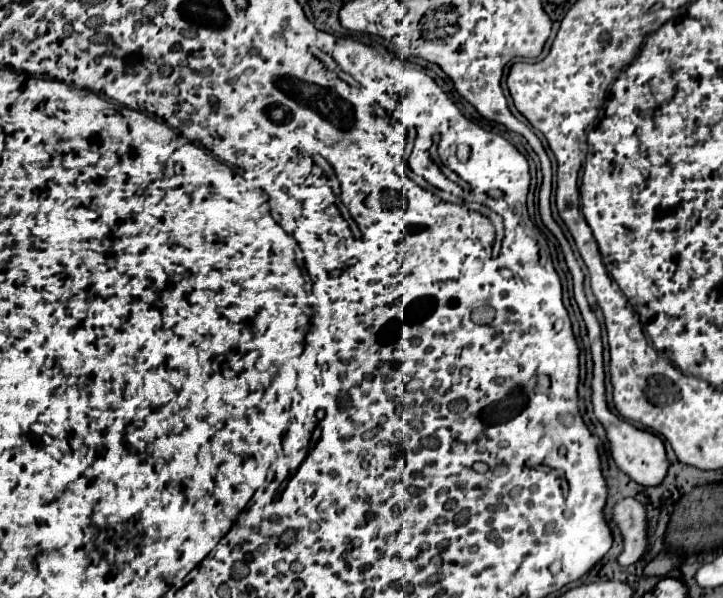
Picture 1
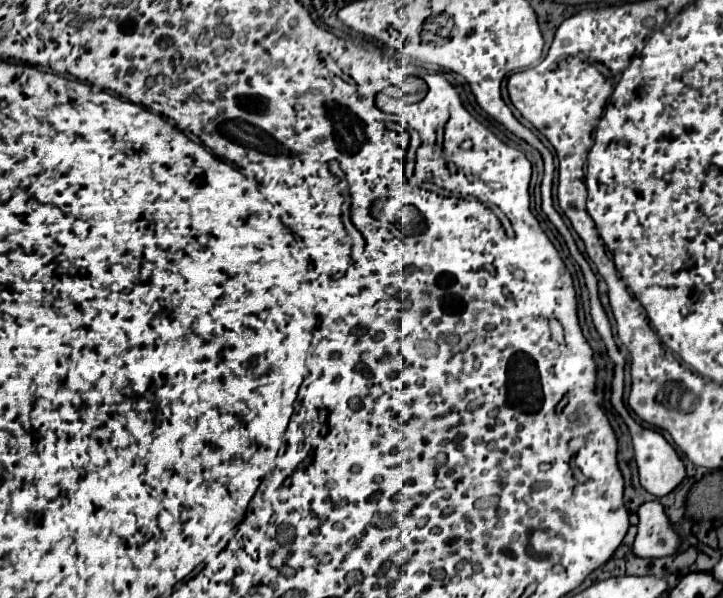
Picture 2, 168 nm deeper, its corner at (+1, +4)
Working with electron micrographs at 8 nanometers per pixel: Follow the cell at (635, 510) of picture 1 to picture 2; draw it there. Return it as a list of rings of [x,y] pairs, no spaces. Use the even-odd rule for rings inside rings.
[[[658,501],[640,505],[638,535],[634,553],[638,557],[670,557],[680,549],[680,535],[672,529],[664,507]]]

